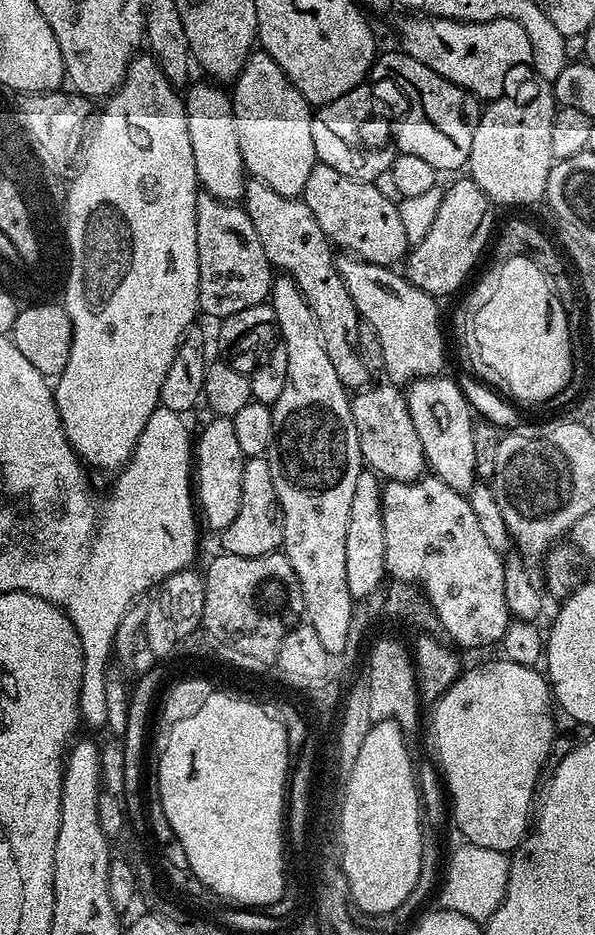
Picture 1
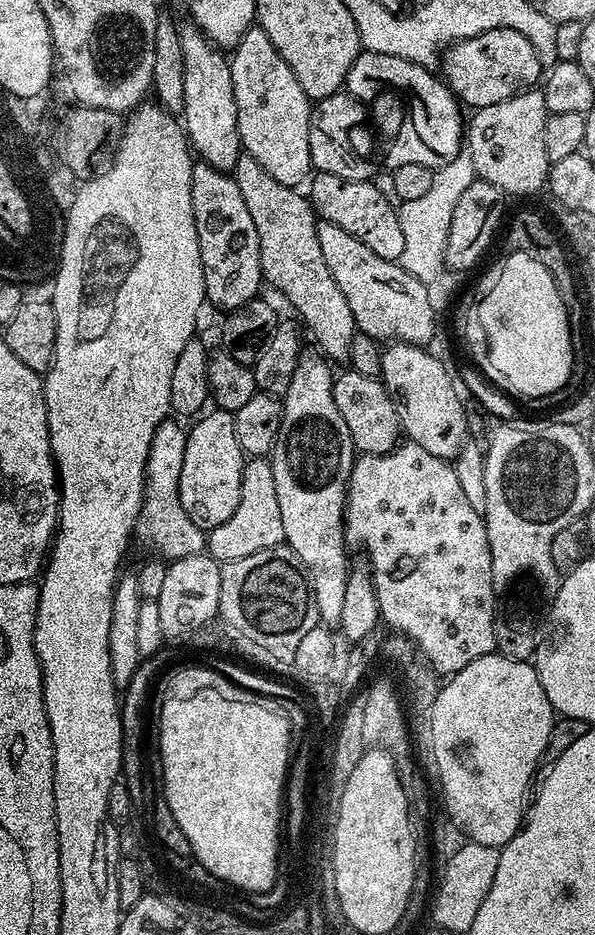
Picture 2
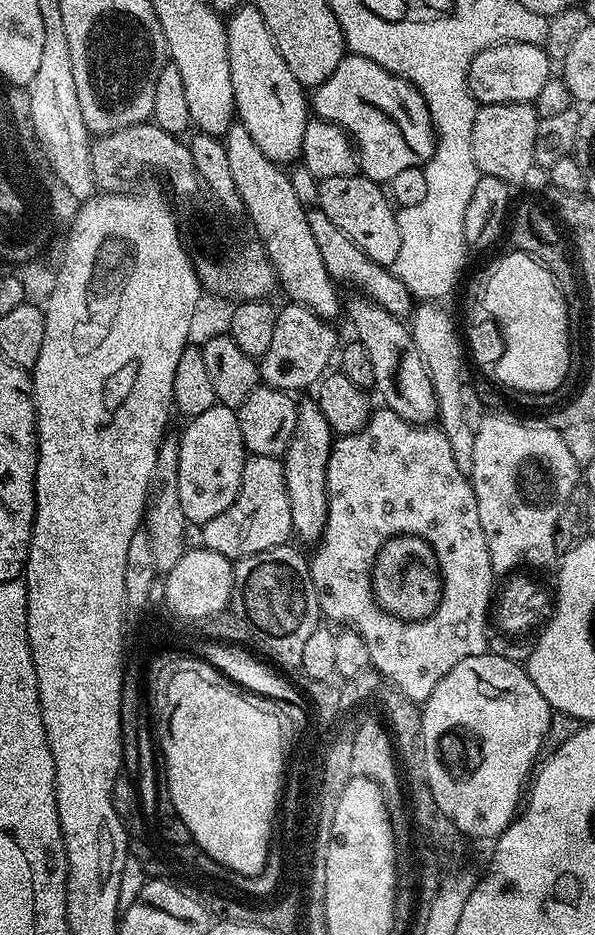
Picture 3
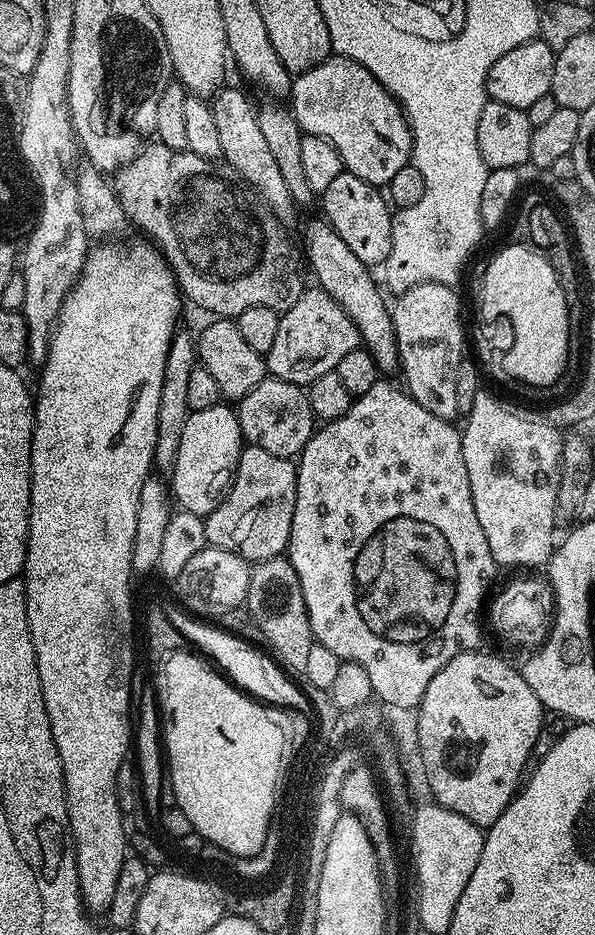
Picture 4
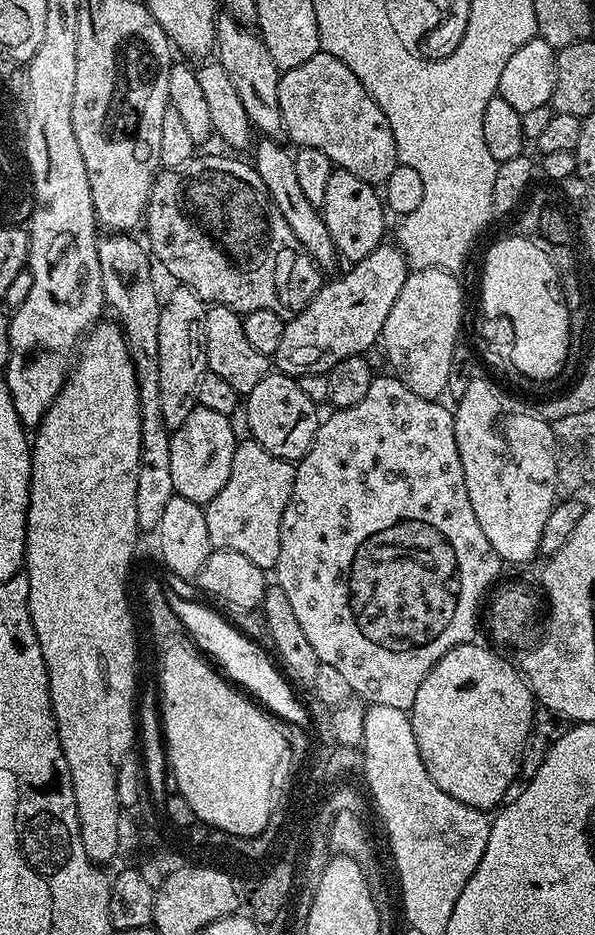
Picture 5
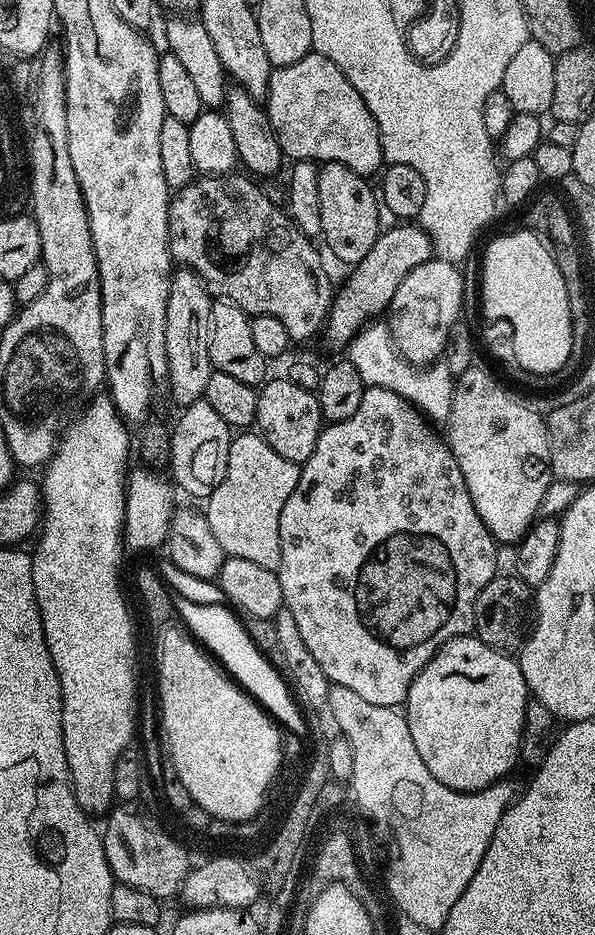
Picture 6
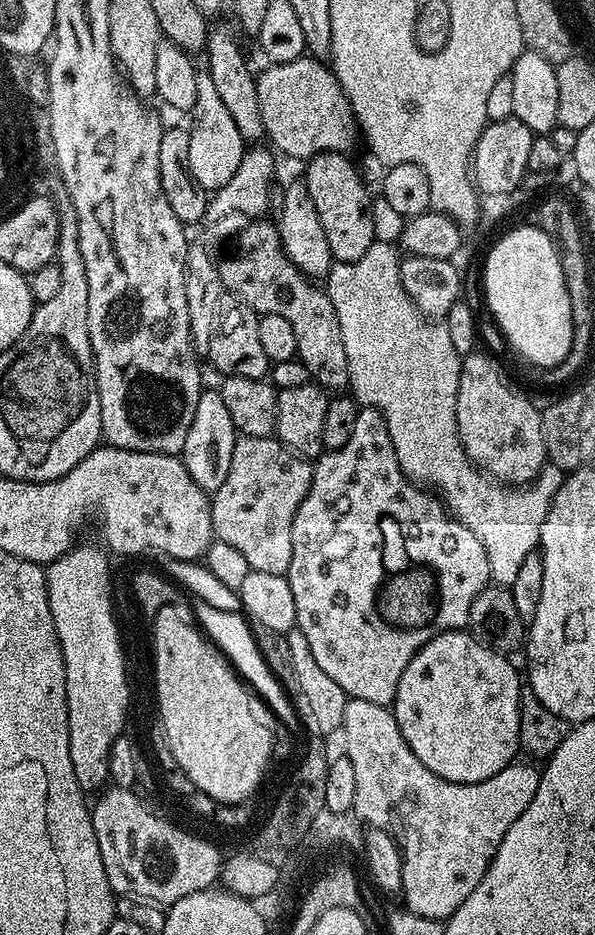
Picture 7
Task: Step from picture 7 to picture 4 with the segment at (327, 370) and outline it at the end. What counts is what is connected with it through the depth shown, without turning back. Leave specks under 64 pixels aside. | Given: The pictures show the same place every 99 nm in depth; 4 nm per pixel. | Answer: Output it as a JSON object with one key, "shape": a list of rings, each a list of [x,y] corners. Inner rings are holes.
{"shape":[[[152,142],[115,173],[114,187],[129,225],[141,228],[164,256],[187,303],[189,300],[197,304],[216,318],[235,318],[242,310],[250,310],[250,306],[270,306],[275,312],[285,312],[303,294],[306,281],[300,273],[301,261],[284,233],[285,225],[260,199],[255,188],[228,164]]]}

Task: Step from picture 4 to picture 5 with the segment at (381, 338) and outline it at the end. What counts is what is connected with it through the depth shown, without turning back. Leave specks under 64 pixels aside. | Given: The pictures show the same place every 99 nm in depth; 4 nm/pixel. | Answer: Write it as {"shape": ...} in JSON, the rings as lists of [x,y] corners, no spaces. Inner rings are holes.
{"shape":[[[260,138],[255,141],[254,151],[250,156],[251,163],[254,165],[258,178],[266,186],[274,206],[278,206],[282,218],[290,222],[290,230],[294,230],[294,236],[298,242],[312,256],[312,259],[320,265],[321,269],[328,270],[335,260],[338,260],[336,246],[330,238],[330,230],[326,230],[321,209],[315,204],[311,204],[306,199],[306,193],[302,191],[298,182],[298,173],[294,170],[294,155],[291,151],[280,145],[281,141],[276,138]],[[256,152],[256,153],[255,153]]]}

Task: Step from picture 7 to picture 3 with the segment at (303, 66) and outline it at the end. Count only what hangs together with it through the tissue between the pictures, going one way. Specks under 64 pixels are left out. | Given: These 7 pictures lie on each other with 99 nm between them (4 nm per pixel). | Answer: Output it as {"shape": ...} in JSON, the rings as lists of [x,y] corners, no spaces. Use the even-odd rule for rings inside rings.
{"shape":[[[346,54],[342,62],[338,62],[338,70],[311,93],[310,108],[319,119],[340,125],[357,145],[366,143],[383,130],[384,124],[380,121],[383,116],[396,127],[396,133],[384,144],[388,152],[379,156],[379,146],[372,144],[368,148],[368,160],[359,161],[359,171],[377,182],[387,182],[401,170],[427,164],[438,143],[432,109],[419,88],[409,80],[390,74],[378,66],[378,62],[370,62],[370,58]]]}

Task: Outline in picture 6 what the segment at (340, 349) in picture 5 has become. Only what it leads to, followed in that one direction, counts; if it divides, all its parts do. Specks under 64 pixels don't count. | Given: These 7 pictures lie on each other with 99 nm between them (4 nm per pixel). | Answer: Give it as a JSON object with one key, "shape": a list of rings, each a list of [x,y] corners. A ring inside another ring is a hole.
{"shape":[[[396,222],[393,228],[385,227],[380,233],[380,237],[374,242],[374,246],[370,250],[370,254],[366,254],[366,258],[362,258],[362,262],[358,262],[351,269],[352,272],[348,276],[348,281],[344,284],[344,289],[337,291],[332,298],[332,308],[328,311],[328,322],[324,326],[322,333],[323,339],[328,339],[334,347],[343,349],[351,344],[352,339],[360,333],[361,328],[365,327],[369,322],[375,321],[379,312],[389,311],[392,308],[392,299],[398,290],[398,286],[402,286],[402,278],[406,278],[406,274],[410,274],[410,270],[414,270],[414,266],[422,266],[422,262],[433,259],[432,240],[424,233],[424,229],[416,222]]]}

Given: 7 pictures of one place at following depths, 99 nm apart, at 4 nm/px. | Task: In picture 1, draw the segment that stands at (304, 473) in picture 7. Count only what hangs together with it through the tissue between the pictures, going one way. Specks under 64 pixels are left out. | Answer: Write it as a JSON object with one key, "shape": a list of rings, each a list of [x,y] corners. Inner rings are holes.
{"shape":[[[250,456],[244,461],[242,470],[242,506],[238,506],[238,515],[234,522],[219,533],[220,544],[232,556],[241,561],[262,554],[277,551],[284,542],[284,515],[274,490],[274,474],[270,470],[268,456]]]}

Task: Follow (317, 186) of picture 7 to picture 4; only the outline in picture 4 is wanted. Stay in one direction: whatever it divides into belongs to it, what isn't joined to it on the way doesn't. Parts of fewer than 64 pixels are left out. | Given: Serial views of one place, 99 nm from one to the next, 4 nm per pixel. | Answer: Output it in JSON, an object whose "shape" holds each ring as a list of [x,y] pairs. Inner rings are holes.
{"shape":[[[342,171],[334,183],[326,186],[322,193],[324,200],[323,219],[350,246],[350,251],[358,257],[358,262],[369,266],[383,265],[390,254],[390,234],[392,233],[393,209],[386,199],[385,193],[375,184],[367,184],[350,171]]]}

